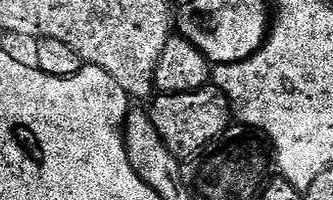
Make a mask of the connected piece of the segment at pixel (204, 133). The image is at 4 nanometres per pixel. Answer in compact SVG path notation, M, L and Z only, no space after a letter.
M210 87L199 88L195 92L159 94L154 100L155 105L149 108L153 126L157 126L157 134L161 134L167 149L183 158L194 157L207 145L214 144L226 133L223 131L230 126L231 116L233 120L233 105L230 99L216 94Z

